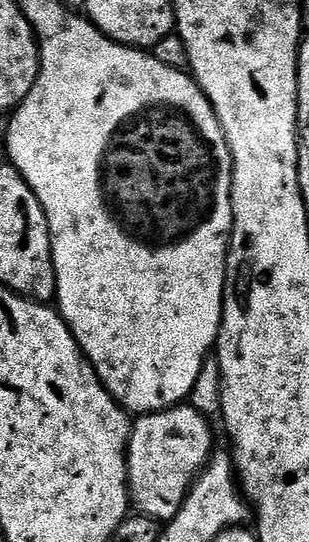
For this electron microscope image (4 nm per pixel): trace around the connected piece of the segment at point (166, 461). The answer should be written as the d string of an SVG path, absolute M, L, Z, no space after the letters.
M180 404L163 410L160 414L141 414L134 419L131 438L127 442L127 493L132 507L135 506L144 518L154 518L160 524L166 524L177 516L187 493L195 485L196 478L203 473L203 467L211 461L211 426L201 412L189 404Z

